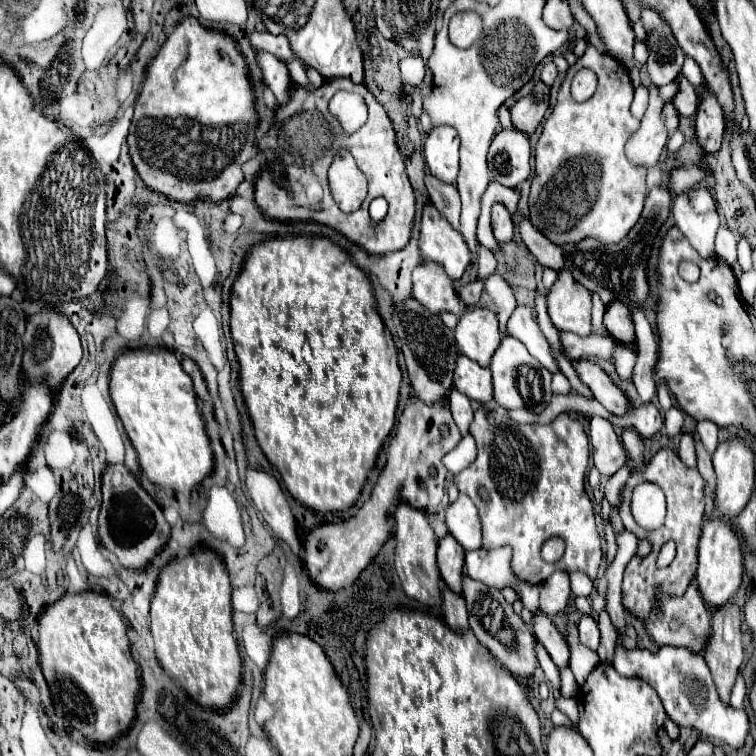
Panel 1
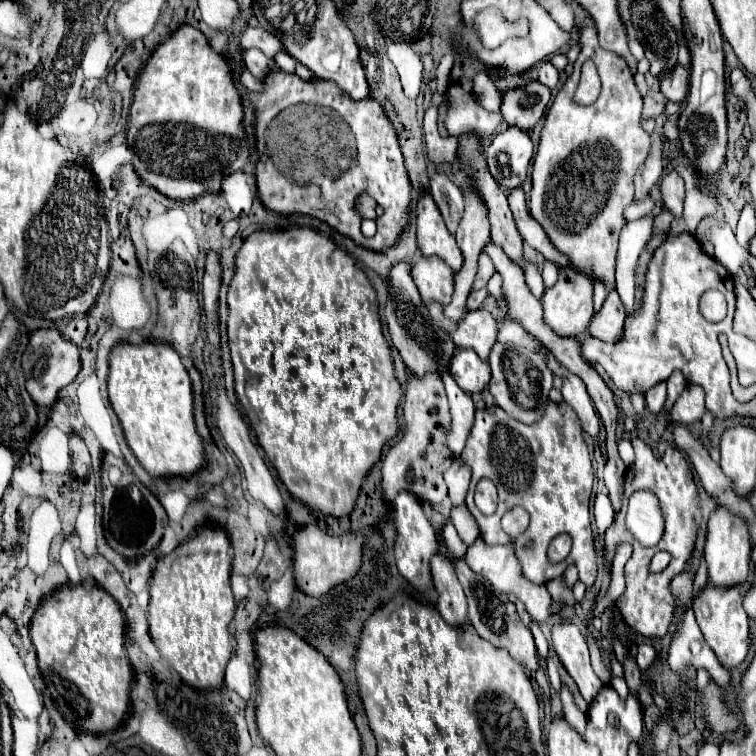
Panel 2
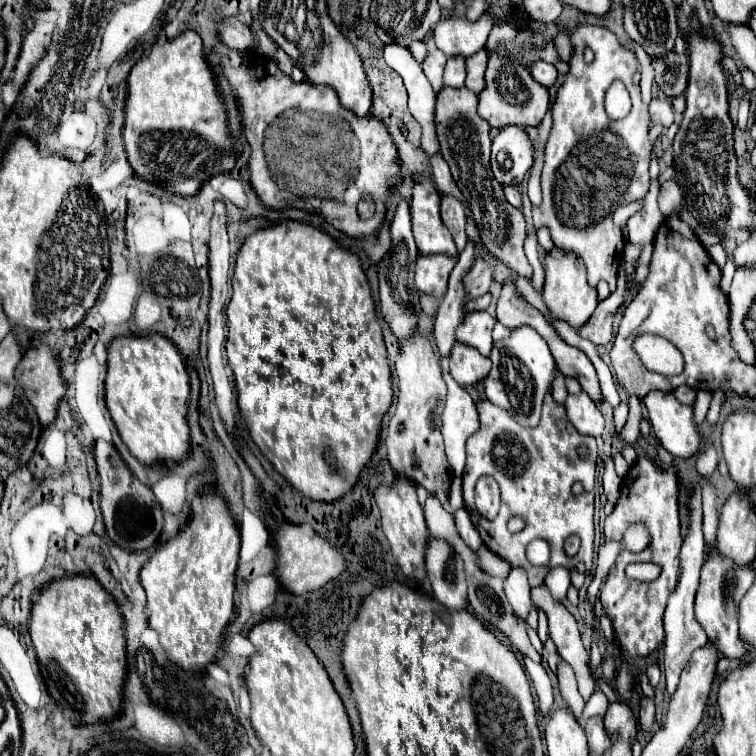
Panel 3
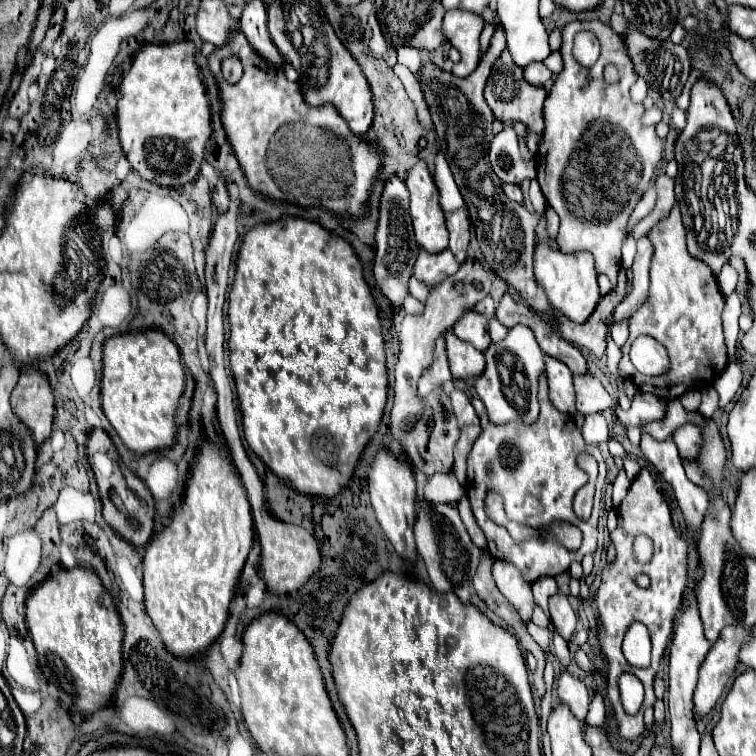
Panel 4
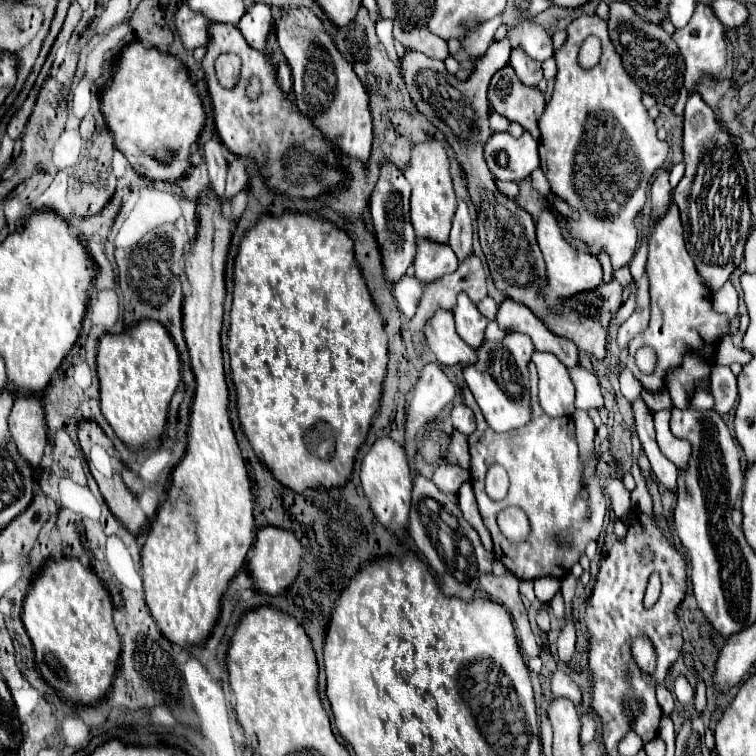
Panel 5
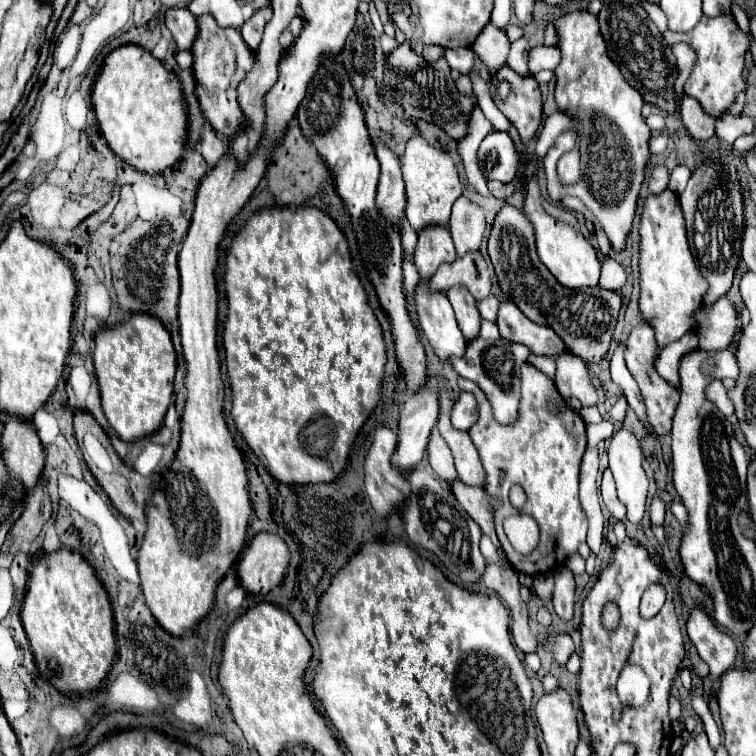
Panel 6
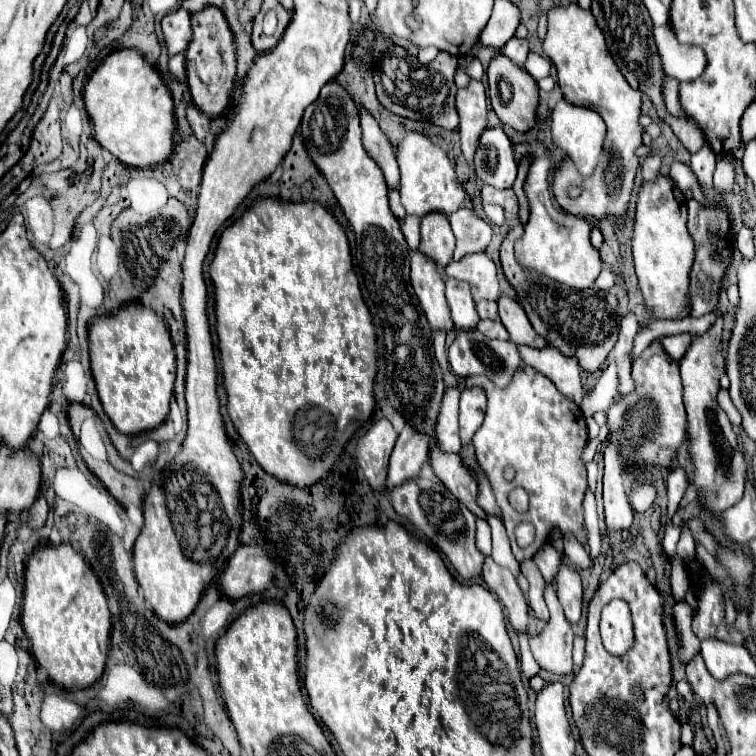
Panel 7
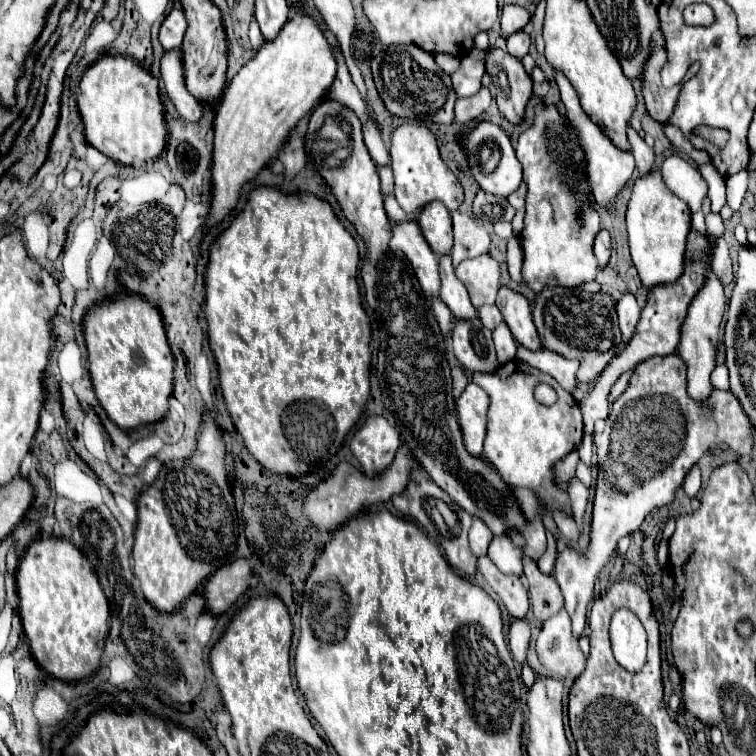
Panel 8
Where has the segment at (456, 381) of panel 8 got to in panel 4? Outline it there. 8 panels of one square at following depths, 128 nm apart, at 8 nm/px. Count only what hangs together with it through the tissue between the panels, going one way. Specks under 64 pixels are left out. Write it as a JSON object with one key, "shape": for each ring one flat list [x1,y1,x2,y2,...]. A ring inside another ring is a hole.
{"shape":[[454,472,434,474,424,488,424,500,428,500,432,506,452,504,462,496,464,496,464,488,458,484]]}

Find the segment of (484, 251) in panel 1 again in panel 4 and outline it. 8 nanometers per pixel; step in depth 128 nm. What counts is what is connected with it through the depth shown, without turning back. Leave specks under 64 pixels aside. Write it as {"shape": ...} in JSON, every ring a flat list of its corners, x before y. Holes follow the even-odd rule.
{"shape":[[468,258,456,274,448,276,448,280,444,280,444,284,438,284,436,288,430,290,424,314,406,316,400,326,400,334,398,334,400,336,400,354,398,354,398,362,394,366,396,400,394,400,394,408,390,412,388,426,390,426,394,440,398,440,402,444,410,464,414,468,422,470,428,478,436,472,452,470,452,464,454,464,452,448,456,444,456,436,460,436,460,430,458,430,448,394,442,388,436,388,426,398,420,398,416,392,416,384,418,384,420,376,432,364,436,336,450,330,452,324,466,310,470,310,476,302,480,302,484,296,488,296,490,284,492,284,492,280,490,280,488,270,484,270,484,266,478,260]]}

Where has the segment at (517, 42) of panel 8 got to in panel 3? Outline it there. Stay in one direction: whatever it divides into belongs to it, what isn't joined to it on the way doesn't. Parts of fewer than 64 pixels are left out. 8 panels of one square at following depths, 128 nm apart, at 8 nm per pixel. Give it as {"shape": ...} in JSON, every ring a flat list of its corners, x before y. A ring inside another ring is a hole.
{"shape":[[536,62,532,68,530,68,530,74,534,76,536,82,540,82,542,86,550,88,556,84,556,78,558,78,558,72,554,68,554,64,548,64,548,62]]}

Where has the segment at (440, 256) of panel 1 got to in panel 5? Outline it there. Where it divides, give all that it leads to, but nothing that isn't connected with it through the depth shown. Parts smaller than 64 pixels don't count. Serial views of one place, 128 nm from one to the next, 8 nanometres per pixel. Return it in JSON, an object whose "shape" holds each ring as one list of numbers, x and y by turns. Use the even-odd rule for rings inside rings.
{"shape":[[440,142,416,144,412,148,412,158,404,170,404,176,412,186,410,218,412,218,416,236,446,244,452,216,456,212,456,196,454,196,454,188,452,188,450,170,448,170,448,156,446,156,446,150,442,148,442,144]]}

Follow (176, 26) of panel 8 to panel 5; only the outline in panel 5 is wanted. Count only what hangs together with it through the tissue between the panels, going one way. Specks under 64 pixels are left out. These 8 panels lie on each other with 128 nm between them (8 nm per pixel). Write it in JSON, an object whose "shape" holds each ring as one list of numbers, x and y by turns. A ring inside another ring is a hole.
{"shape":[[182,4,180,10,176,12,176,28,178,34,188,50,194,50,198,46,206,46,210,40,210,20,202,12,192,12,188,4]]}

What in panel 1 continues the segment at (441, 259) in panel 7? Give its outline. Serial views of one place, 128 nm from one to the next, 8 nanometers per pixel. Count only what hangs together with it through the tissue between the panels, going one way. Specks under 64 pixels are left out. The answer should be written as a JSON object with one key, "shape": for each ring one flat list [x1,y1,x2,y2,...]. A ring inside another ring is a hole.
{"shape":[[432,262,420,264,416,272,412,272,412,298,418,300,428,312,442,314,452,312,456,316,462,314,464,304,458,300,452,280,446,276,446,272]]}

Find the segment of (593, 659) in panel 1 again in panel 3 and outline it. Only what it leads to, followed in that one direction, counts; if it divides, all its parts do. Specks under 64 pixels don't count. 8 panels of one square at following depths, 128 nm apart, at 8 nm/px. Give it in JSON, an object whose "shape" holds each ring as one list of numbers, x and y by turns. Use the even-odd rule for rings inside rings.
{"shape":[[480,546,476,550,476,564,480,566,482,572,490,576,498,576,498,578,506,578,510,572,510,564,502,560,498,554,494,554,492,550,488,550,486,546],[546,586,530,588,530,598,536,608,546,612,548,634,550,634,552,642,556,644,556,650,562,656,562,660,572,666,582,698,588,700,592,696,592,692,596,690,596,682,594,682,594,676,590,670,588,652,580,640,580,630,578,630,574,616,560,602,556,602,550,596]]}

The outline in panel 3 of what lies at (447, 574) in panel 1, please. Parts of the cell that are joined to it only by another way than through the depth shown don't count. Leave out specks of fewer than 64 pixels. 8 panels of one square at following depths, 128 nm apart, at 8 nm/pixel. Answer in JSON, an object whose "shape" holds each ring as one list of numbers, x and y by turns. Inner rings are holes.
{"shape":[[460,508,460,510,454,512,454,524,456,524,460,538,466,542,468,548,480,548,480,544,482,544,480,534,476,532,476,526,472,524,466,508]]}

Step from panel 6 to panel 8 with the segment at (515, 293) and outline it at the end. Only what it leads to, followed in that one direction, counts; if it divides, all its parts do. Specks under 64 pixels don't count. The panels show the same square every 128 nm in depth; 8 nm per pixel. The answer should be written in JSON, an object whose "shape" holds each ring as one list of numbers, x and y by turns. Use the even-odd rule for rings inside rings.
{"shape":[[512,236,508,240,508,272,510,272,510,278,514,282,522,282,522,276,520,276,520,264,522,264,522,248,520,248,520,240,516,236],[544,288,536,294,532,304,532,318,538,328,542,346,558,352,564,358,580,362,578,380,584,384,594,382,610,360,624,348,616,320,614,300,608,294,592,294,580,288]]}

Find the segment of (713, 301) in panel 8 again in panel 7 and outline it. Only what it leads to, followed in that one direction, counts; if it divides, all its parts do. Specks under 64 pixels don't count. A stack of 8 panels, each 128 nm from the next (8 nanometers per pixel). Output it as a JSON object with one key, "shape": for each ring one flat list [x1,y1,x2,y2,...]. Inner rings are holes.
{"shape":[[718,318,706,334,694,336,692,346,680,360,680,376,684,384,686,406,686,440,690,460,694,464,694,470,690,472,688,480,690,486,698,490,700,508,710,516,718,516,730,506,734,506,742,498,746,484,746,462,742,452,738,450,736,434,726,412,716,404,716,392,720,390,718,378,726,372,725,355,720,344,721,336,722,318]]}

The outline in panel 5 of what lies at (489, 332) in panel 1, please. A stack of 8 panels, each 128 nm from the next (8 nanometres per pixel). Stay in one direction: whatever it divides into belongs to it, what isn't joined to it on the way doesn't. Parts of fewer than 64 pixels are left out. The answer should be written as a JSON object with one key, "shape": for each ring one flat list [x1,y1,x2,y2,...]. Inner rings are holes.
{"shape":[[460,294,458,304,454,308,454,322,458,336,472,348,478,348,484,342,484,330,488,320,478,312,476,304,468,300,468,296]]}

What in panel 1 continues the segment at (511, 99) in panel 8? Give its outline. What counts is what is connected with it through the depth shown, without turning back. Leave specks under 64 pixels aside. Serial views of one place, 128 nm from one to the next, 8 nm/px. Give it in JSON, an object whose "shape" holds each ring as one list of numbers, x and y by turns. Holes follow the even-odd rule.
{"shape":[[536,82,534,90,528,96,524,96,522,100,518,100,510,110,514,126,520,132,532,134,544,118,548,100,550,100,550,88,544,82]]}

